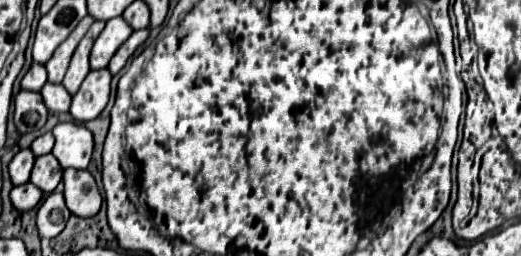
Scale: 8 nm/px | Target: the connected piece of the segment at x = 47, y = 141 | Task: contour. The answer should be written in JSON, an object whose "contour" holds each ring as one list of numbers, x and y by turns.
{"contour":[[46,132,46,134,38,136,38,138,32,142,30,150,34,152,34,156,42,156,42,154,48,154,48,152,52,150,52,146,54,146,54,136,52,136,50,132]]}

